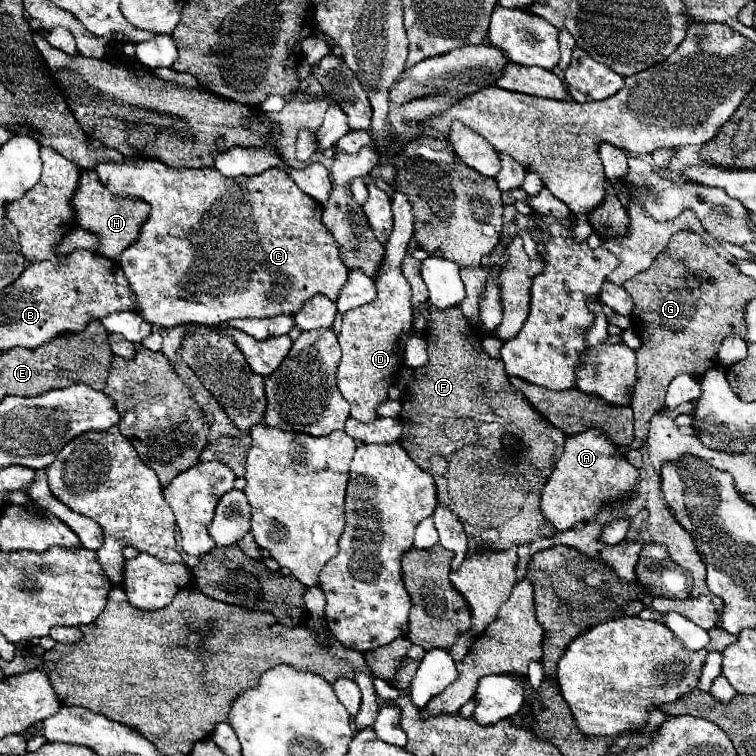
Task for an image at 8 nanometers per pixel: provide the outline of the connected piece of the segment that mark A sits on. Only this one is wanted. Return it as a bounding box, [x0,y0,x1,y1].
[542,430,638,530]

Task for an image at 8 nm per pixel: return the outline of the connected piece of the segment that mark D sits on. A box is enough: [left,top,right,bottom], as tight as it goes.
[338,190,414,424]

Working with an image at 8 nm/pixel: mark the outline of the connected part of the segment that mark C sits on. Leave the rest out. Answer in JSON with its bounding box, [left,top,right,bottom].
[96,160,348,328]

